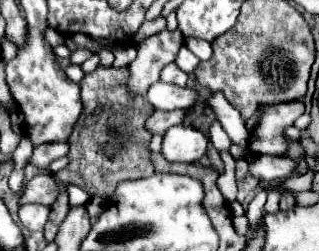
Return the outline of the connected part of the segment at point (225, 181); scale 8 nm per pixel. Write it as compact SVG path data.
M228 151L220 152L220 157L224 160L224 171L225 173L220 174L217 179L217 186L224 196L226 202L232 203L237 199L237 183L235 179L235 166L236 162L235 159L230 156Z

